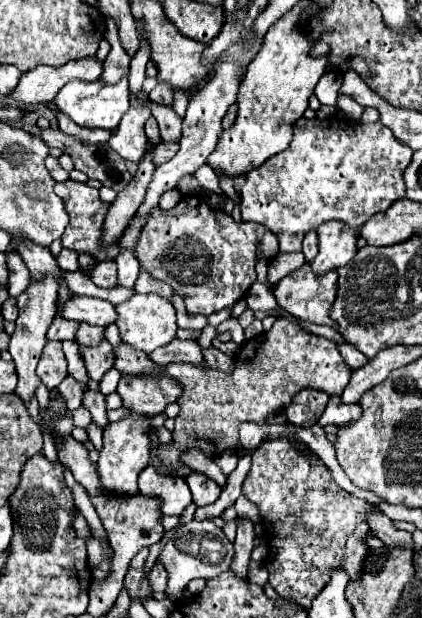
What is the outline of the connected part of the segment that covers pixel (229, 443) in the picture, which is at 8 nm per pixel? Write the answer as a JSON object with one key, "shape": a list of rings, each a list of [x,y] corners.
{"shape":[[[277,319],[273,323],[273,327],[249,341],[245,341],[235,357],[233,357],[233,369],[231,371],[217,371],[211,369],[207,365],[207,361],[203,361],[201,365],[193,365],[193,363],[169,363],[165,367],[153,363],[147,355],[143,355],[143,351],[135,351],[133,347],[127,347],[125,343],[115,349],[115,369],[129,373],[129,375],[151,375],[155,371],[167,373],[171,375],[179,385],[181,385],[181,397],[177,399],[179,403],[179,415],[175,417],[175,429],[173,429],[173,441],[171,445],[159,445],[157,449],[157,459],[159,463],[167,469],[169,475],[175,475],[179,479],[185,479],[187,475],[193,473],[191,467],[187,467],[181,461],[181,455],[185,455],[191,449],[201,451],[205,457],[213,459],[217,453],[241,453],[243,445],[239,441],[239,425],[241,423],[255,423],[255,425],[269,425],[269,415],[279,415],[283,413],[293,397],[301,391],[301,389],[315,389],[315,391],[323,391],[327,395],[341,395],[345,385],[351,379],[351,369],[343,363],[339,351],[337,351],[337,343],[325,339],[325,337],[317,337],[311,335],[307,331],[303,331],[297,325],[291,325],[285,319]]]}

